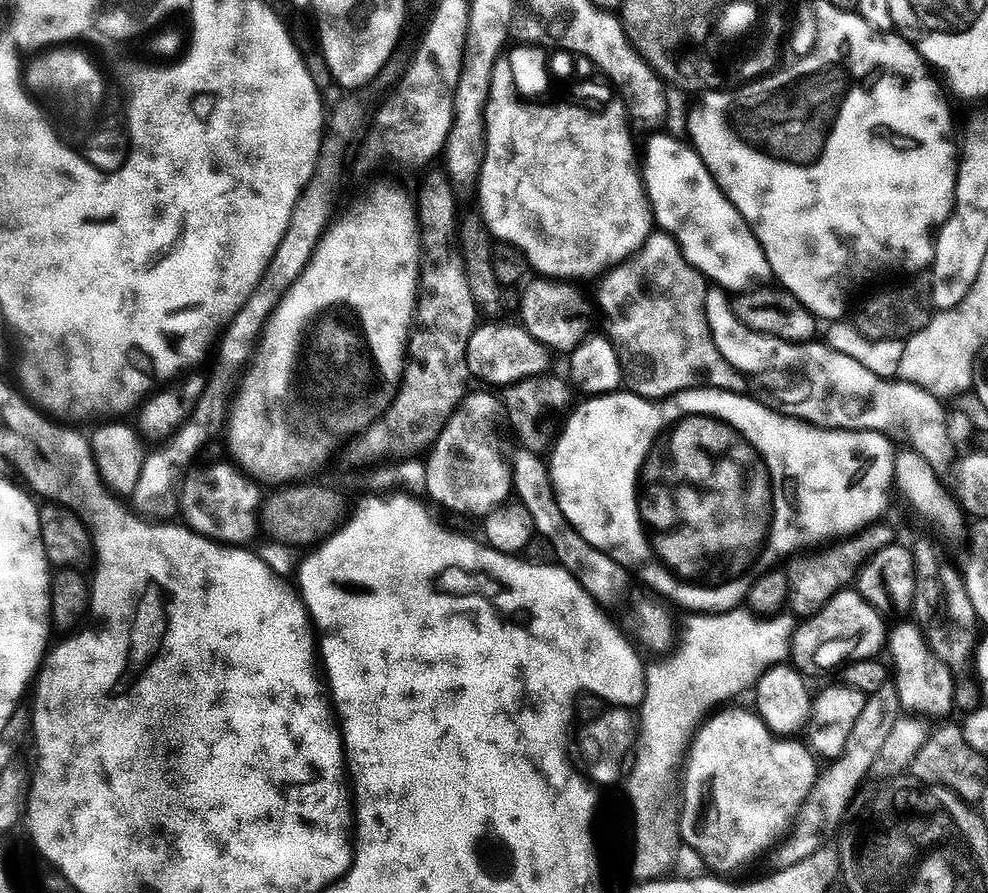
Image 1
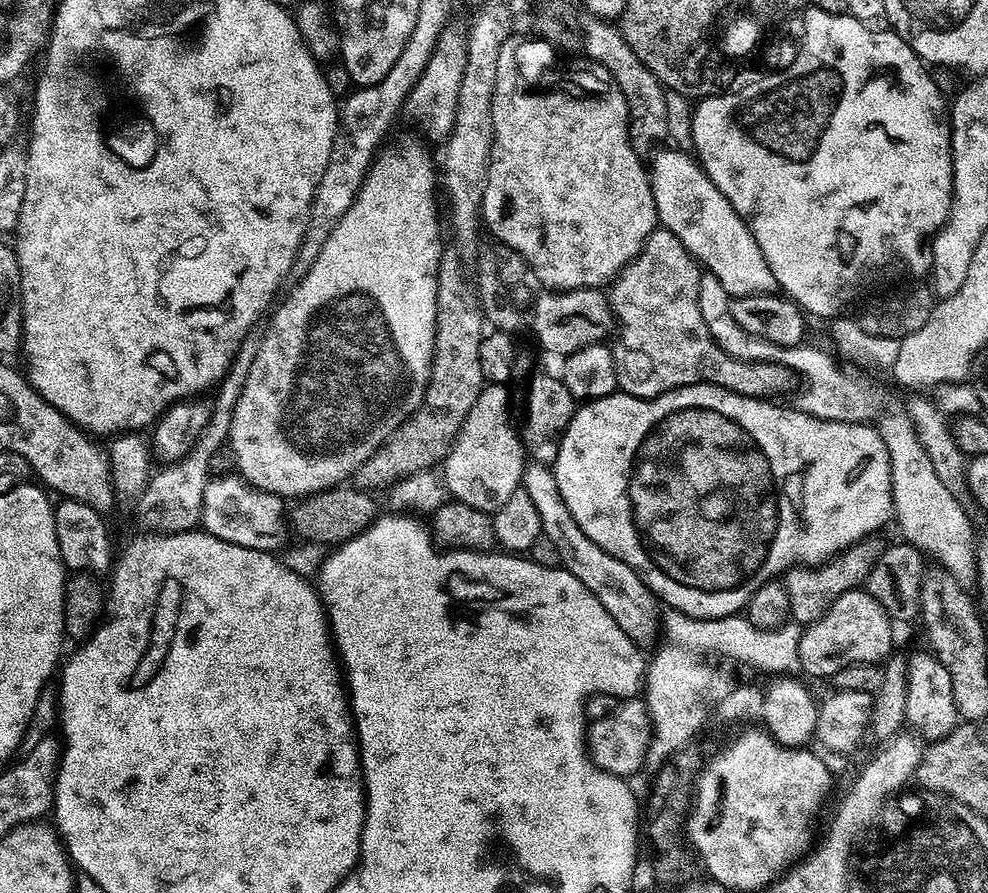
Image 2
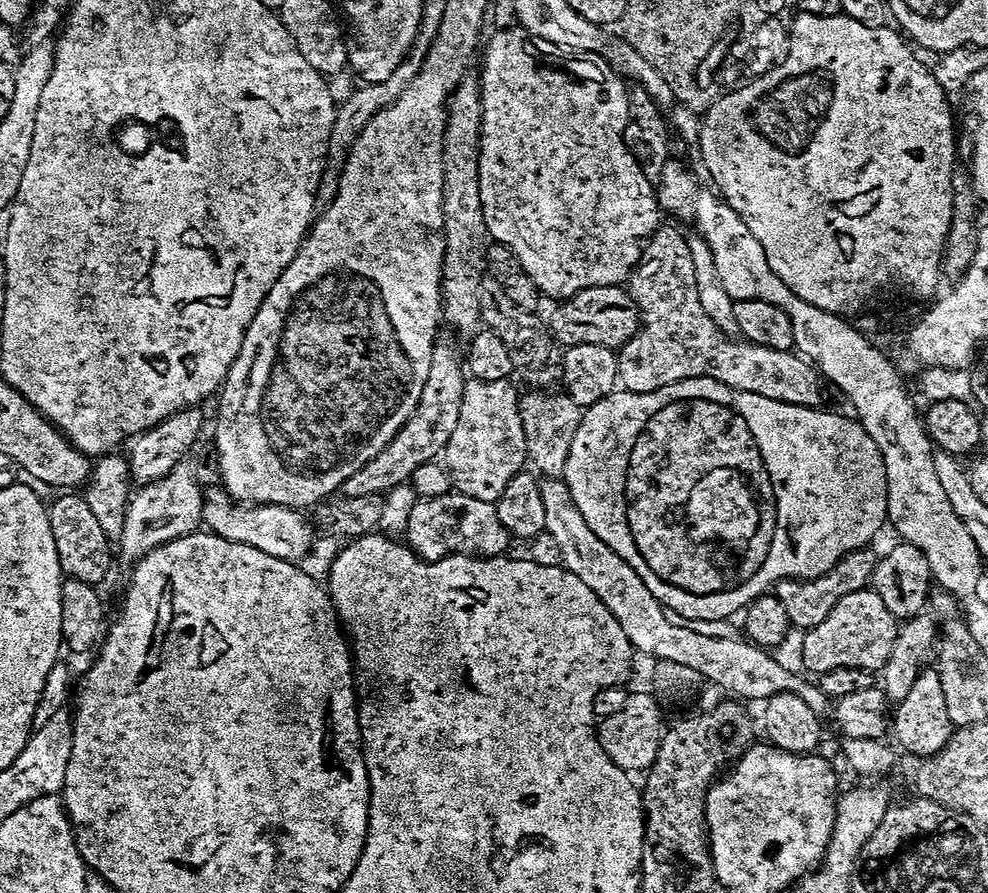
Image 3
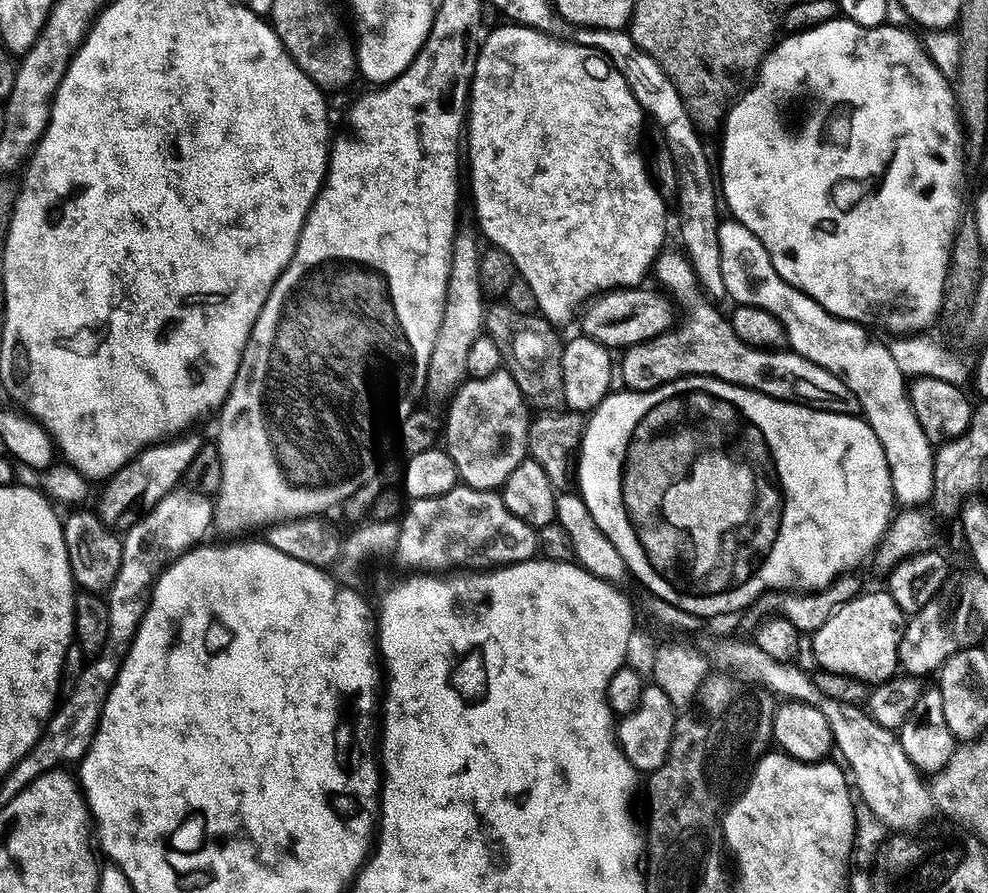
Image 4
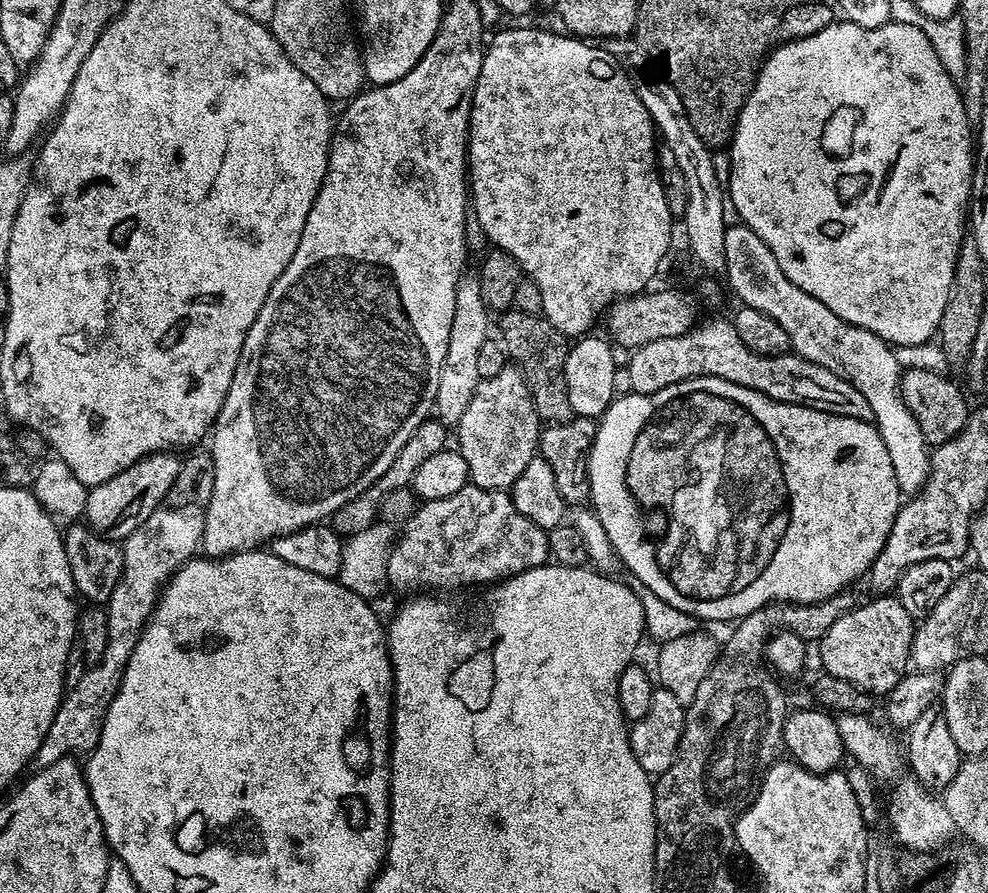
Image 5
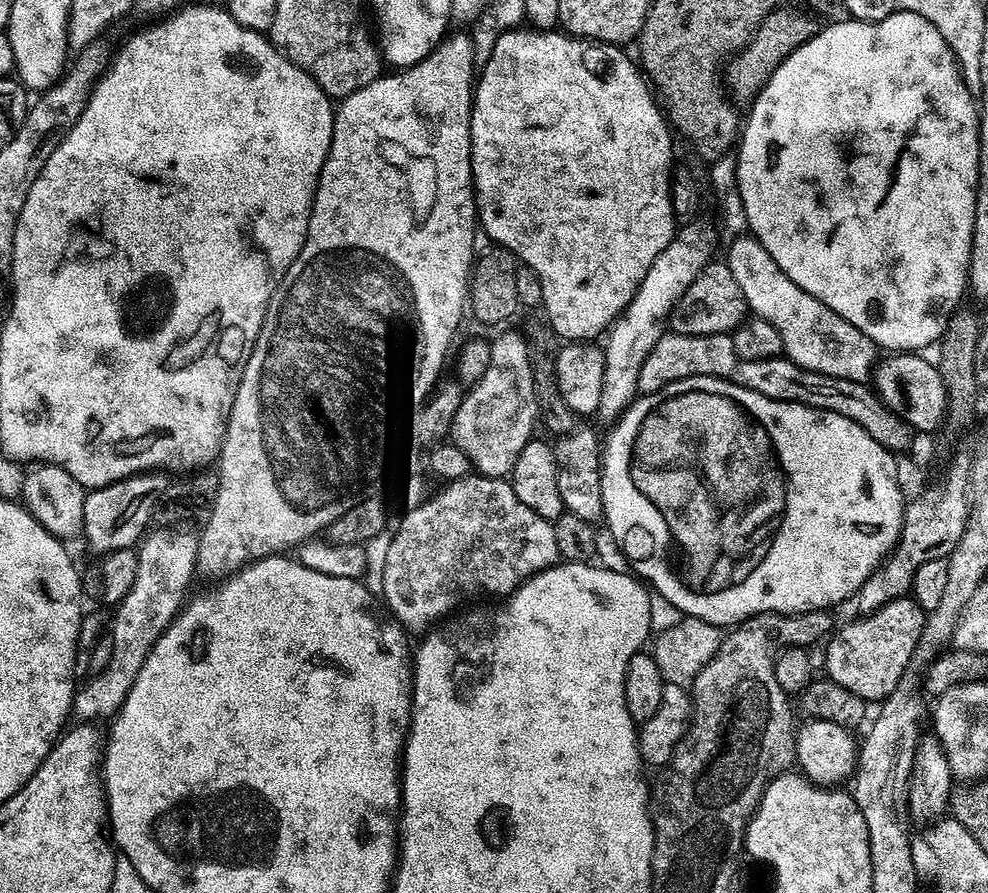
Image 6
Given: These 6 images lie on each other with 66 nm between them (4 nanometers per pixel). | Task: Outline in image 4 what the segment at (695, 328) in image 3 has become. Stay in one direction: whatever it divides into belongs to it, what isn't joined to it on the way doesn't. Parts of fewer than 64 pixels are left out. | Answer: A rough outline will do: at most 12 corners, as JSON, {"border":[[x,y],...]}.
{"border":[[692,264],[654,265],[684,312],[623,349],[623,387],[649,392],[712,376],[791,404],[847,416],[842,378],[791,350],[734,334]]}

